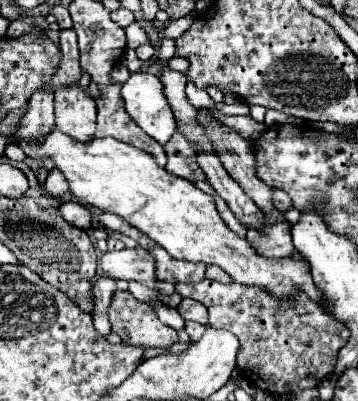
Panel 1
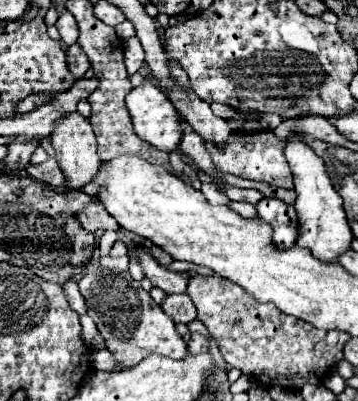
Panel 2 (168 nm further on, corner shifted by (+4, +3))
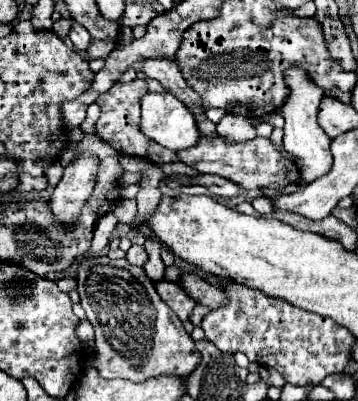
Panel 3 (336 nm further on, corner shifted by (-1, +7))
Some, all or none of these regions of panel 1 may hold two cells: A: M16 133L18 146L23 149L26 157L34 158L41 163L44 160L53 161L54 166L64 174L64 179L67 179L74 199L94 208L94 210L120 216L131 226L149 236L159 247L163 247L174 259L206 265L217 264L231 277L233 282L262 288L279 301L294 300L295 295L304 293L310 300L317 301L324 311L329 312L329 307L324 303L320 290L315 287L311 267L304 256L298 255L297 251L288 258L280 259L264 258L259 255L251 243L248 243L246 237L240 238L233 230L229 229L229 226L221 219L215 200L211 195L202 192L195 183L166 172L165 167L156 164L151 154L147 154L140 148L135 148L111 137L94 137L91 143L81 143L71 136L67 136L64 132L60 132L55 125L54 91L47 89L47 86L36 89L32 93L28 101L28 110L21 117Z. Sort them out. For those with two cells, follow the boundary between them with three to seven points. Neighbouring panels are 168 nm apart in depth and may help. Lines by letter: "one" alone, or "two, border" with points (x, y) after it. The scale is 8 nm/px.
A: two, border (55, 129), (41, 141), (33, 139), (17, 141)

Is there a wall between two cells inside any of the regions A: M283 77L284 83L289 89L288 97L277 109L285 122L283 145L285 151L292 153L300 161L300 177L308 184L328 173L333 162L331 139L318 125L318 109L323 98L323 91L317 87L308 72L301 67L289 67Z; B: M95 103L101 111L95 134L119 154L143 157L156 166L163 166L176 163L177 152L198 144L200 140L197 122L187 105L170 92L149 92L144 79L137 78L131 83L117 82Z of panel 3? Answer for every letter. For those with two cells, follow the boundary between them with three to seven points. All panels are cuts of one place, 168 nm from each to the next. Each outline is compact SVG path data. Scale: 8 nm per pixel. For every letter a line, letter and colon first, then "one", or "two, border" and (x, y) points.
A: one
B: two, border (148, 91), (140, 100), (140, 121), (138, 127), (148, 137), (176, 152)

